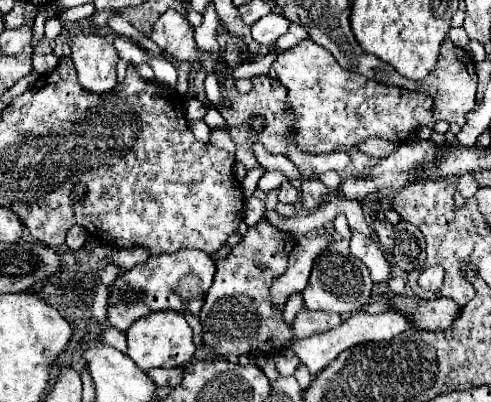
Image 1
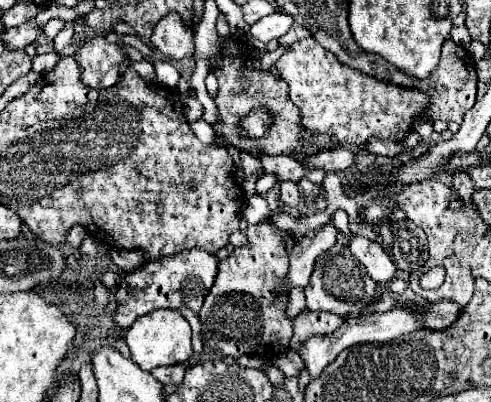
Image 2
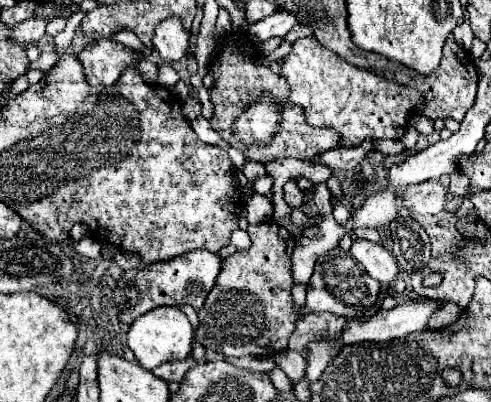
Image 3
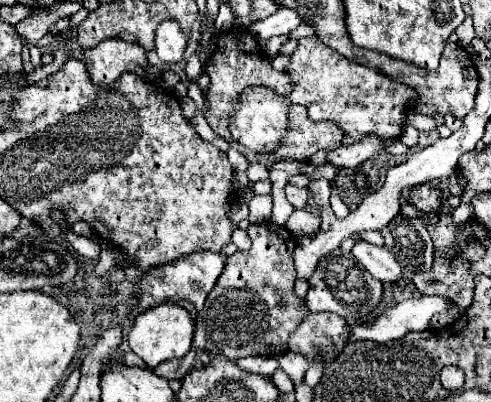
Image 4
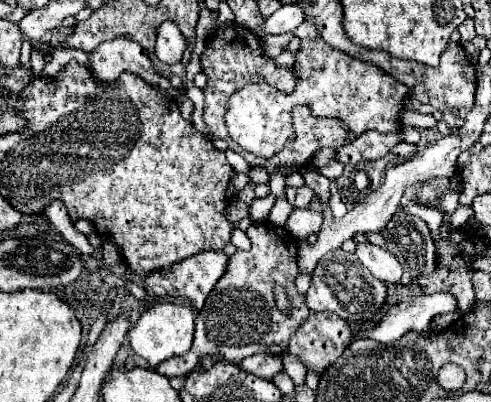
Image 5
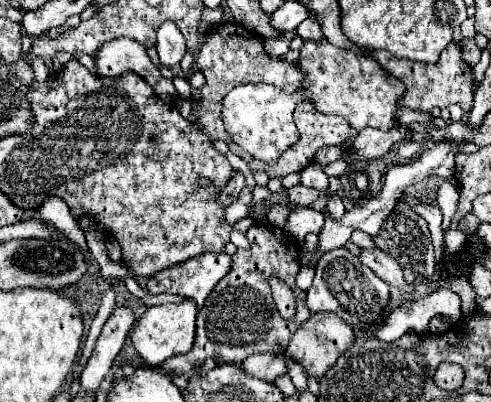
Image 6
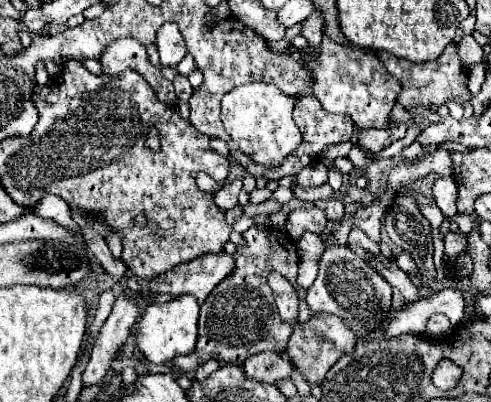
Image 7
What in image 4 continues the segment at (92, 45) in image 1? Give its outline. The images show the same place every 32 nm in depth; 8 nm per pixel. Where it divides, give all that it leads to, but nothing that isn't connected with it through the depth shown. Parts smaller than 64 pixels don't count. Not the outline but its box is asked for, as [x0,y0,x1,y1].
[84,40,148,84]

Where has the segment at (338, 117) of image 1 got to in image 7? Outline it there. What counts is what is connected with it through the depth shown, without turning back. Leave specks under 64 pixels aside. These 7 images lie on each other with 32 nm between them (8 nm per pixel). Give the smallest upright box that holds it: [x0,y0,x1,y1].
[303,34,400,128]

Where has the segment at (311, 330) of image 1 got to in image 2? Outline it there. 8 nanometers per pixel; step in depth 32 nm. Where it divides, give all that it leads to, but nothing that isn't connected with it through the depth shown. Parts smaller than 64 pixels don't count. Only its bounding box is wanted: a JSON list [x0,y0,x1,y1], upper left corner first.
[290,312,344,350]

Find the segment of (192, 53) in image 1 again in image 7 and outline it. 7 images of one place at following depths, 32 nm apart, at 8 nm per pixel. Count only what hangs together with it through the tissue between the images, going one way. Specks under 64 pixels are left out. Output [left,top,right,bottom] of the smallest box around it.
[156,22,188,68]

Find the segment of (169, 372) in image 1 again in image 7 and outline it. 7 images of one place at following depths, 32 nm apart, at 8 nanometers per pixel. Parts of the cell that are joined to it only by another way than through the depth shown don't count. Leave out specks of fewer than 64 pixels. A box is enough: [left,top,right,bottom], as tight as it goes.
[172,226,311,372]

